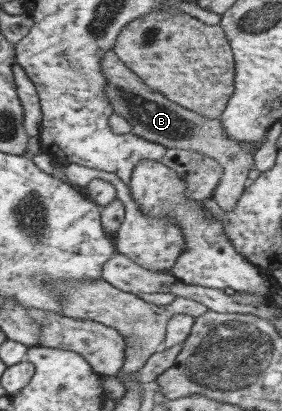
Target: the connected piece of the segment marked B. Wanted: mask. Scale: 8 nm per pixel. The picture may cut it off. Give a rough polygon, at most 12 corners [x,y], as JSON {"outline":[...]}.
{"outline":[[112,50],[100,69],[108,103],[136,137],[194,150],[223,171],[224,212],[249,183],[248,144],[152,92]]}

